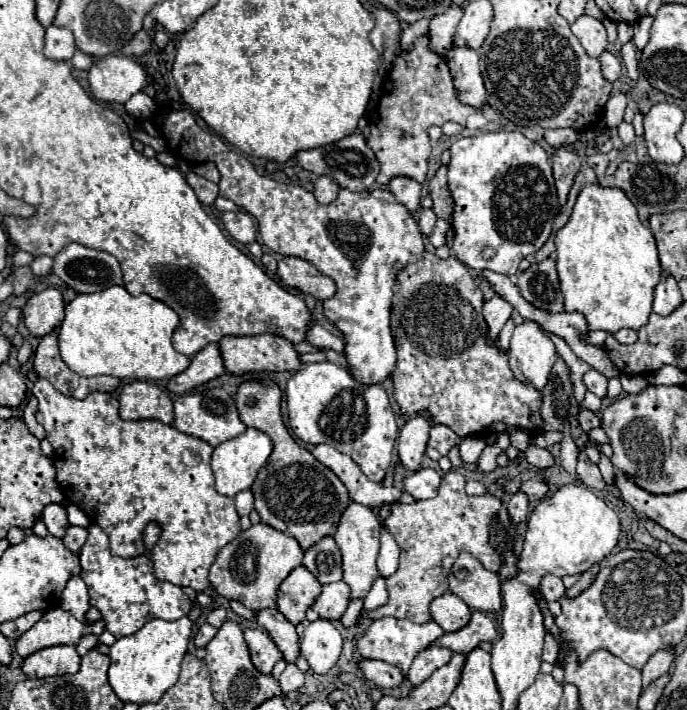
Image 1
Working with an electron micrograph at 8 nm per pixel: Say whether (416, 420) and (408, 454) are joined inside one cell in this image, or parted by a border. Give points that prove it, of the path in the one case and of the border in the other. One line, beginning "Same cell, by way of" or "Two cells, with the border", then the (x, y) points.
Same cell, by way of (413, 437)

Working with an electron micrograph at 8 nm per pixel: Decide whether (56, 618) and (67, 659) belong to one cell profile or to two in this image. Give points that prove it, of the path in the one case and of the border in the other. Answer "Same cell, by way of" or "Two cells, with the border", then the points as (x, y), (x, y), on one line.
Two cells, with the border (23, 658), (28, 657), (31, 653), (35, 653), (35, 651), (39, 651), (39, 649), (45, 649), (45, 647), (54, 647), (55, 645), (76, 646)

